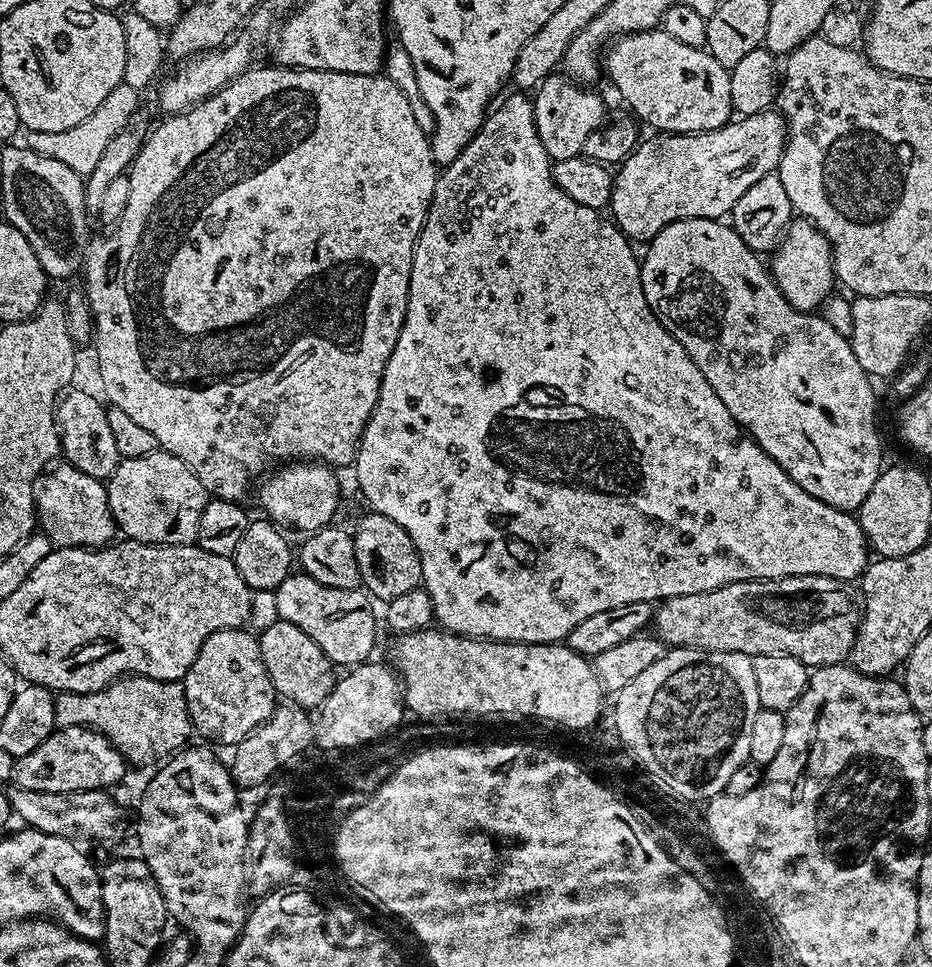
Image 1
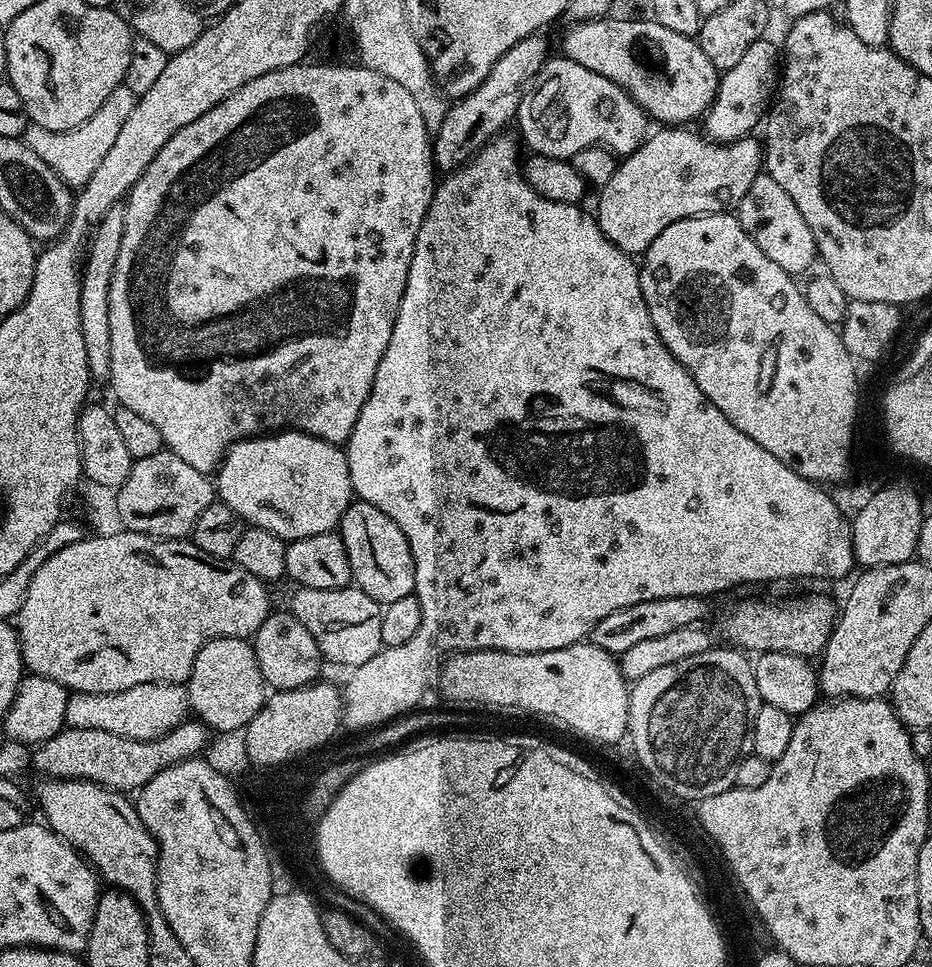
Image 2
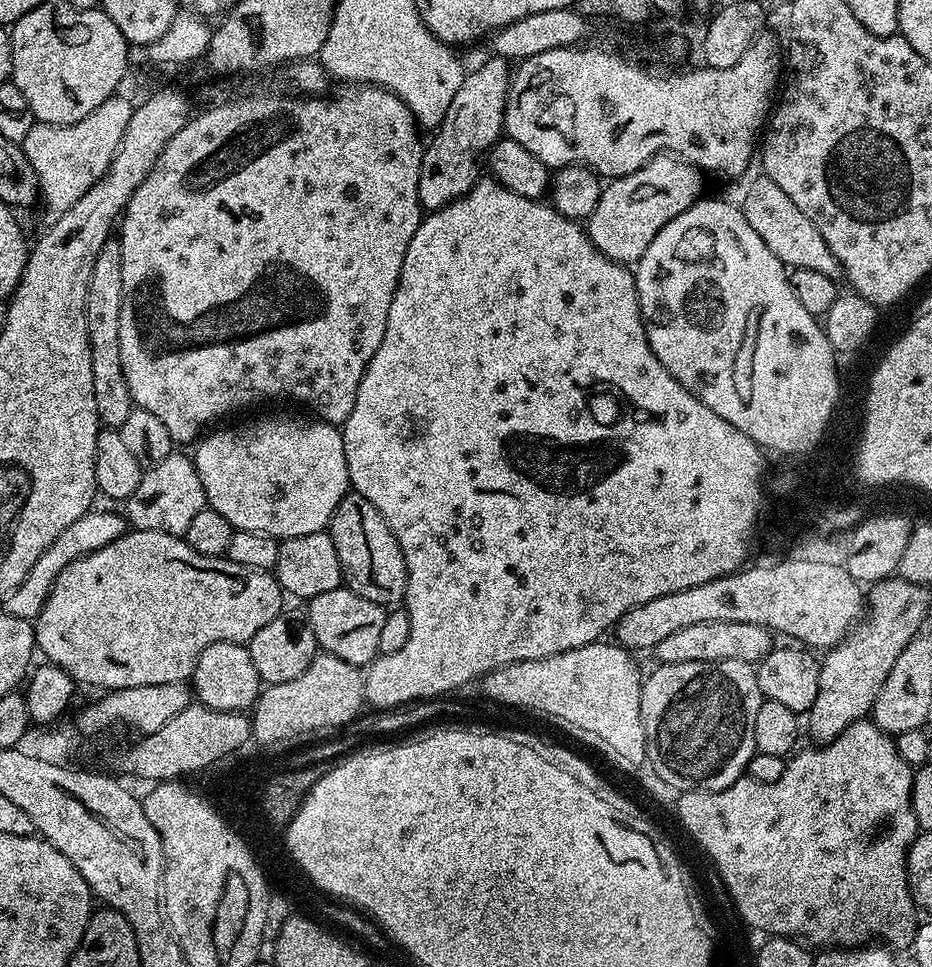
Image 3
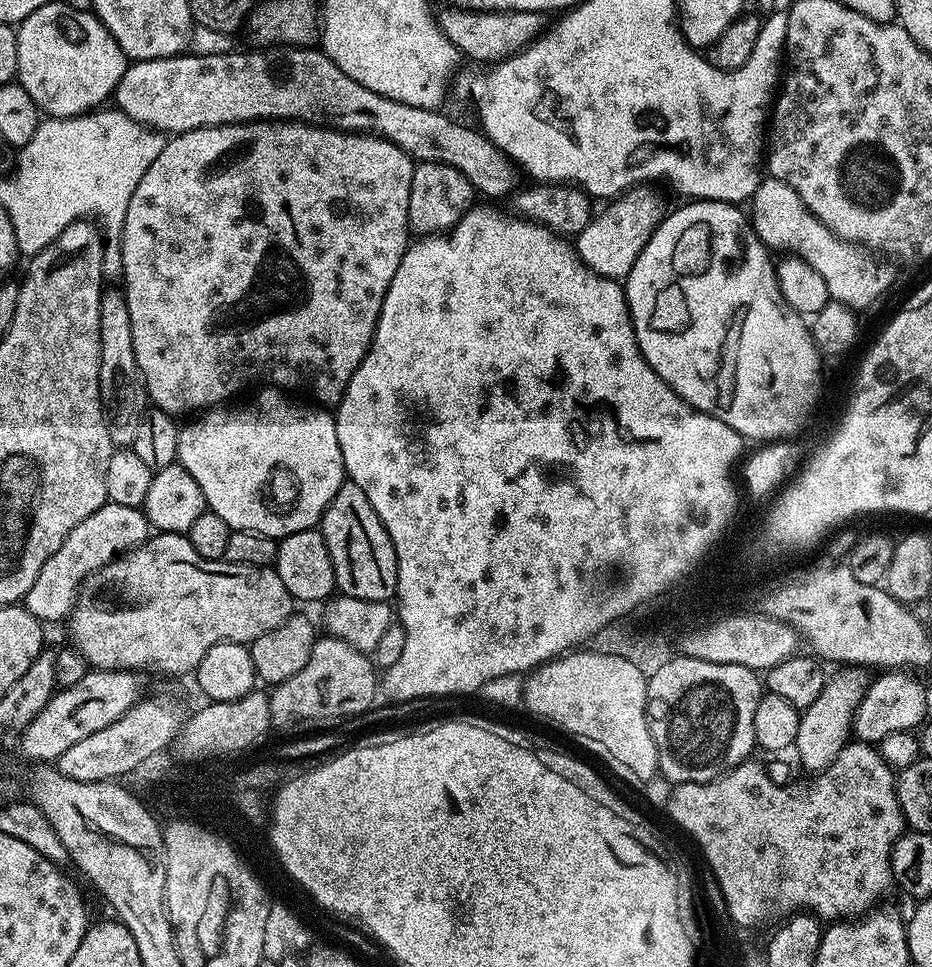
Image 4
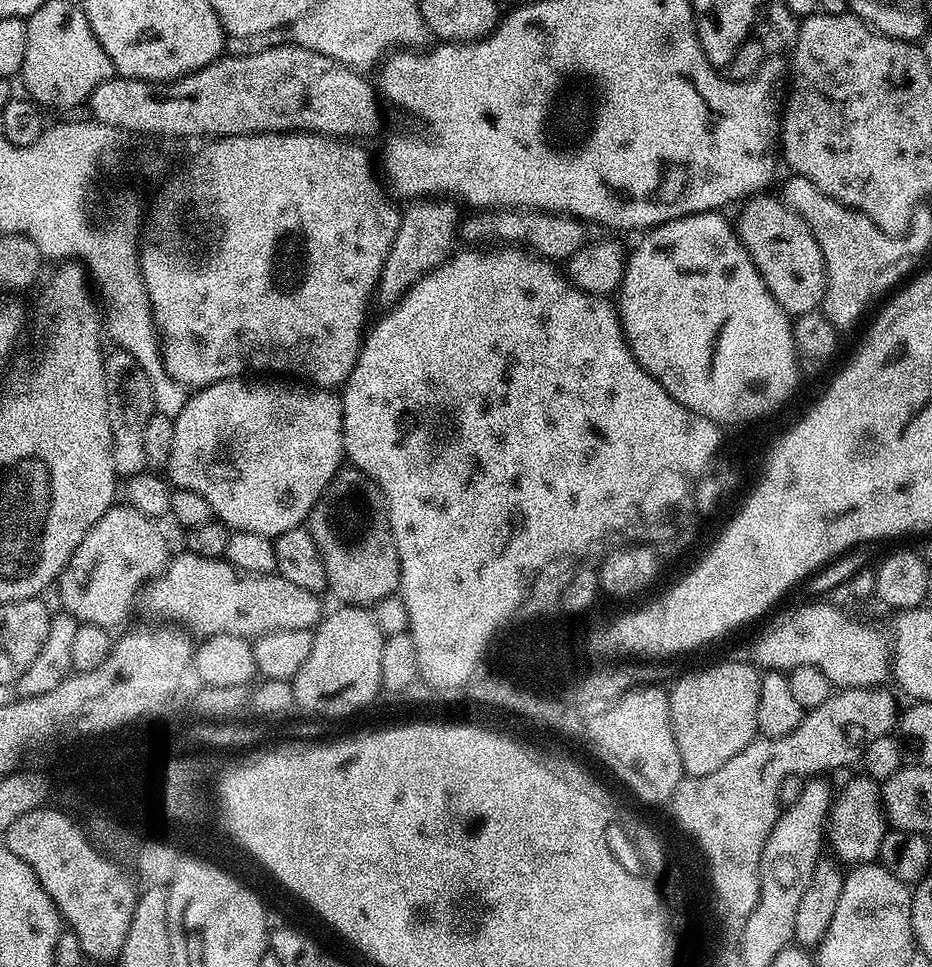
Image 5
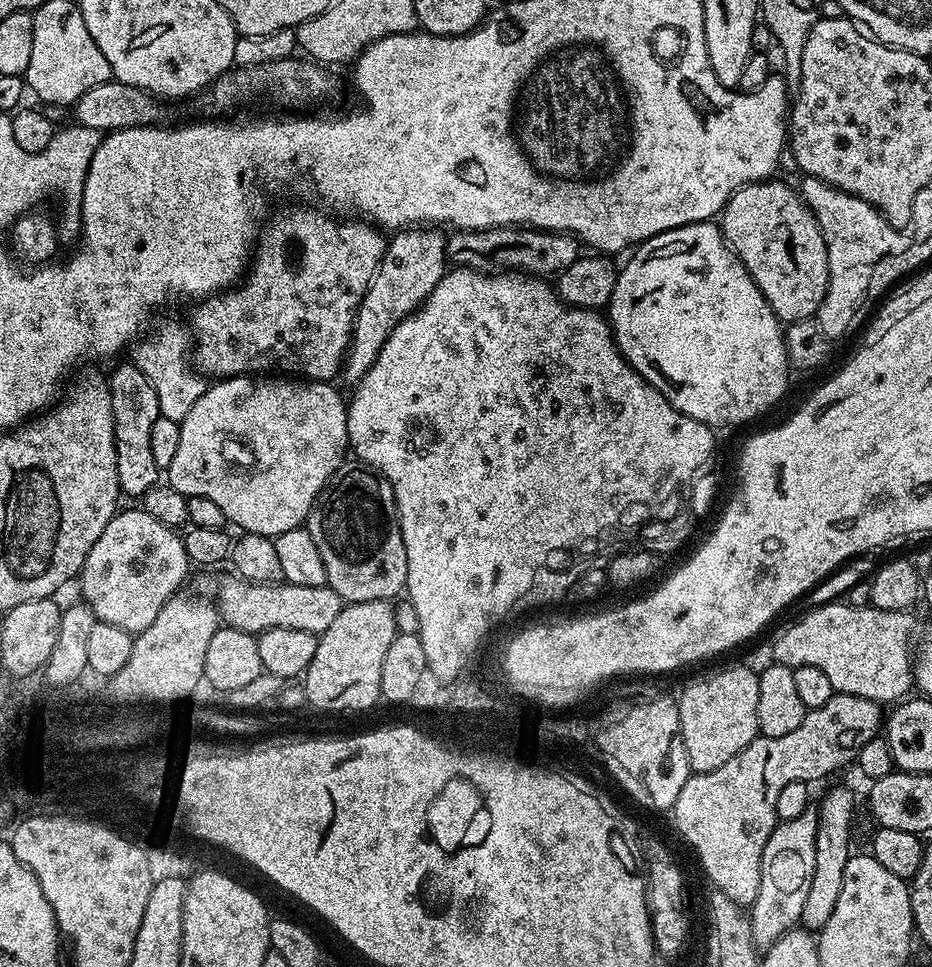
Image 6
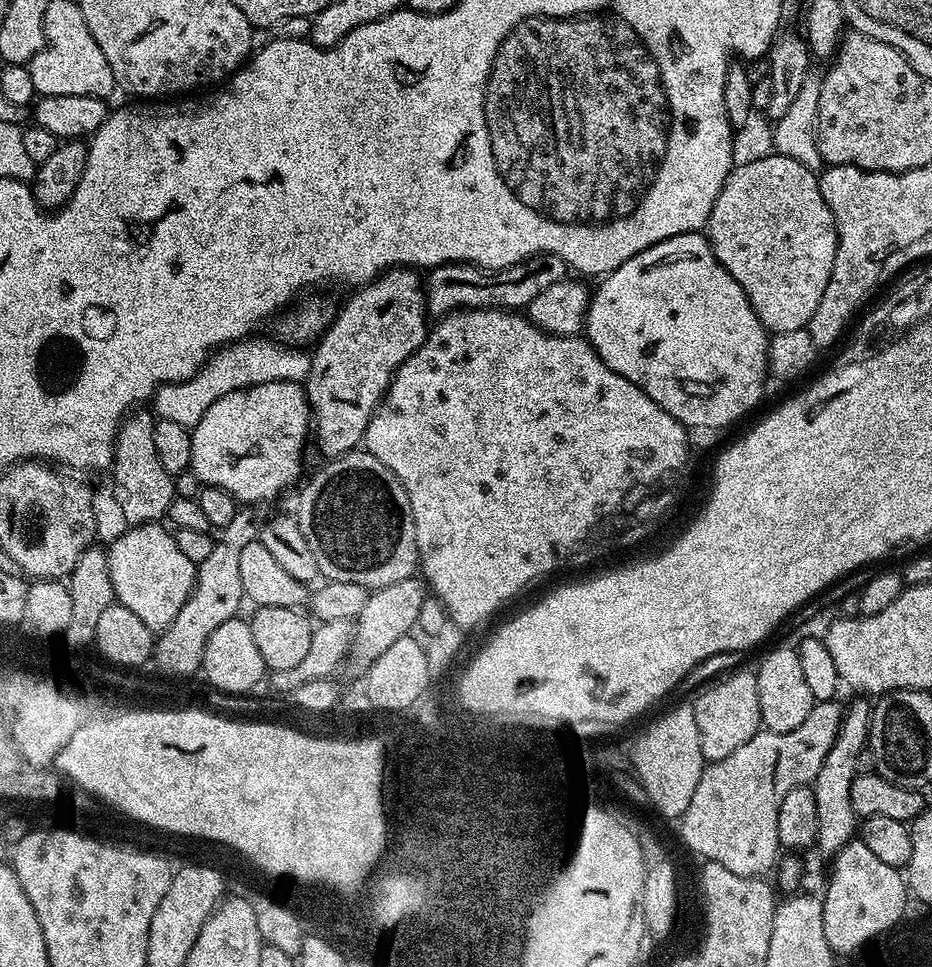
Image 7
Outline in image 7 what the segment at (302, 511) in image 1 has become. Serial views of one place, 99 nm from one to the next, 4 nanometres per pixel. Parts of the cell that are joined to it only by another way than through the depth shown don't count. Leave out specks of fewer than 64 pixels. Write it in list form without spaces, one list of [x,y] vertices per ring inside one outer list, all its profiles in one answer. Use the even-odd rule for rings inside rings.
[[[279,380],[278,382],[262,382],[261,384],[249,384],[247,388],[226,394],[222,398],[218,398],[206,410],[206,414],[202,414],[202,418],[191,429],[192,433],[192,462],[190,470],[196,475],[197,481],[201,485],[209,488],[221,488],[226,491],[244,506],[252,506],[248,504],[264,504],[267,500],[272,500],[275,496],[280,496],[296,479],[300,476],[300,467],[304,464],[304,443],[308,440],[308,427],[314,424],[314,412],[310,407],[307,391],[297,381]]]

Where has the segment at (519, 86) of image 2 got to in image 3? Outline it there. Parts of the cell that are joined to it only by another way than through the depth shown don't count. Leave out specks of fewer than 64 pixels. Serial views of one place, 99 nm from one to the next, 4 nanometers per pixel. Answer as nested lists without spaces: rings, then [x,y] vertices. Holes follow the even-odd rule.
[[[491,59],[465,75],[462,86],[458,86],[458,94],[454,94],[454,102],[450,102],[450,110],[446,110],[446,118],[439,129],[431,133],[432,141],[427,141],[418,174],[421,209],[445,208],[456,197],[465,196],[478,179],[476,159],[479,156],[481,159],[488,149],[494,147],[505,131],[504,111],[508,105],[510,64],[507,60]]]

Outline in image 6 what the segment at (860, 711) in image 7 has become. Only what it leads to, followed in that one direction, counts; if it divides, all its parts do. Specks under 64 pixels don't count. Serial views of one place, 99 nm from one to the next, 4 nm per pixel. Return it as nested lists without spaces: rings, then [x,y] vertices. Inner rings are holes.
[[[840,784],[832,788],[818,803],[816,813],[816,841],[814,842],[814,878],[810,881],[810,891],[806,894],[806,906],[802,906],[800,921],[808,930],[819,930],[830,922],[838,894],[842,894],[842,882],[846,862],[854,854],[852,848],[852,811],[856,808],[856,796]]]

